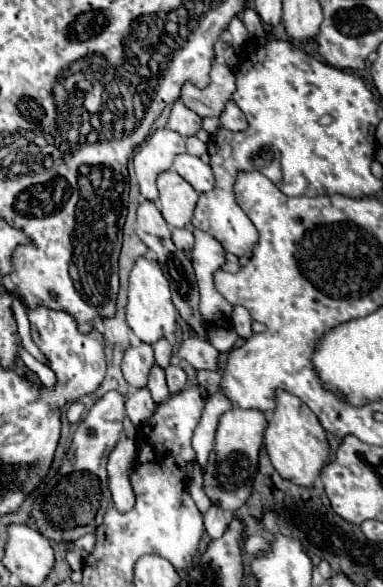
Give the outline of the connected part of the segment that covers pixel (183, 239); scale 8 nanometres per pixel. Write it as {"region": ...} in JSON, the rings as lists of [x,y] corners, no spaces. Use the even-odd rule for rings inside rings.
{"region":[[[183,227],[183,229],[173,229],[173,243],[175,243],[177,249],[181,249],[181,251],[191,251],[191,249],[193,249],[193,243],[195,243],[191,229],[187,229],[187,227]]]}

